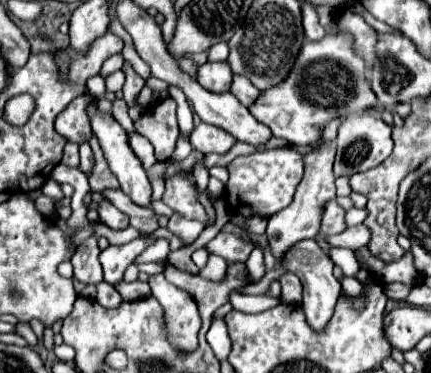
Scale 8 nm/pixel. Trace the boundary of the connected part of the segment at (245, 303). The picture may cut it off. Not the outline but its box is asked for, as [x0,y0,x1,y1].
[229,291,280,313]

